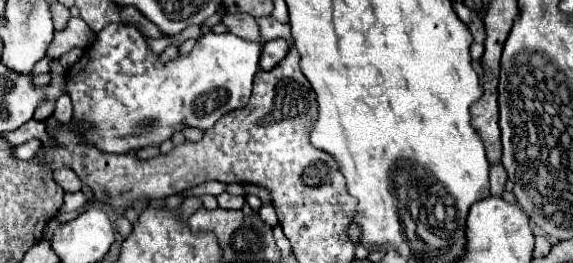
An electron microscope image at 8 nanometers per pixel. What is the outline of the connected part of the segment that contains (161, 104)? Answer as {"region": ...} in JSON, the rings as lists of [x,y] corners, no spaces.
{"region":[[[111,23],[109,27],[105,27],[103,31],[97,33],[95,37],[95,43],[85,49],[85,55],[67,71],[67,87],[65,87],[65,93],[71,97],[71,103],[73,103],[73,117],[71,117],[71,123],[77,127],[75,133],[81,137],[83,143],[91,143],[93,147],[97,147],[99,151],[103,153],[131,153],[131,151],[137,151],[137,149],[143,149],[143,147],[149,147],[149,145],[161,145],[163,141],[171,139],[173,133],[181,131],[183,127],[197,127],[201,131],[209,129],[215,125],[215,121],[219,117],[223,117],[225,113],[233,111],[233,109],[239,109],[239,107],[245,107],[249,97],[251,97],[251,87],[253,87],[253,77],[255,73],[259,71],[259,55],[261,55],[261,45],[259,43],[251,43],[251,41],[245,41],[237,35],[231,35],[231,33],[207,33],[203,37],[197,39],[195,47],[191,49],[191,53],[187,55],[177,55],[175,59],[169,59],[167,63],[161,61],[159,53],[153,53],[147,45],[147,39],[145,35],[137,29],[137,27],[131,27],[131,25],[123,25],[123,23]]]}

